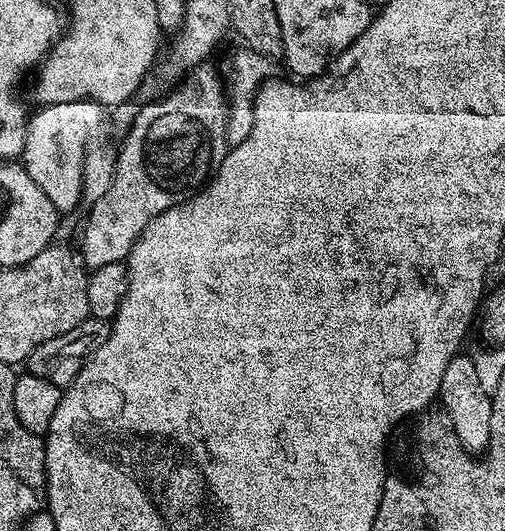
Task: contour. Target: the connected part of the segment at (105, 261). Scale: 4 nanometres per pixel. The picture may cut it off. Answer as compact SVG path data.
M206 62L199 67L193 69L188 76L184 77L176 85L177 92L170 91L168 94L162 95L160 98L154 99L152 102L144 105L145 109L137 116L137 121L129 130L129 137L125 140L125 145L122 146L121 152L116 155L117 169L111 178L111 190L107 190L107 194L103 194L103 198L92 201L89 207L89 221L85 224L85 229L81 232L81 248L79 247L79 255L85 262L86 269L92 270L99 266L111 266L112 264L120 264L128 261L129 252L135 246L137 239L143 234L143 230L147 230L147 226L155 218L159 218L159 214L163 214L167 210L171 210L177 204L183 204L186 200L197 195L206 184L213 178L217 167L223 162L223 158L228 154L231 147L229 137L227 135L227 121L229 120L229 106L225 95L225 81L220 71L216 72L212 68L212 63Z

